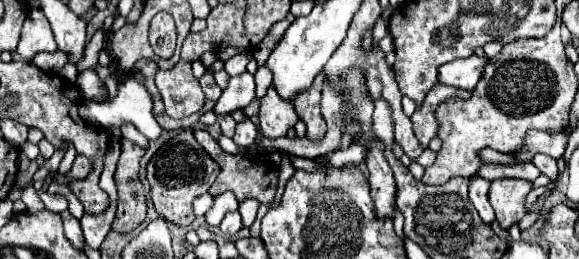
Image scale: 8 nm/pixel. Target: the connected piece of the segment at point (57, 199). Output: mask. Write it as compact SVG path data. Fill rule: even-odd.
M43 189L38 190L37 194L40 194L40 200L44 202L46 210L50 210L50 212L62 212L68 208L68 200L62 194L48 194Z

